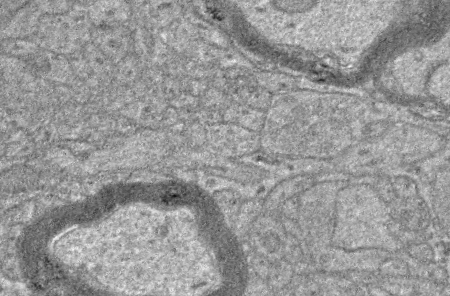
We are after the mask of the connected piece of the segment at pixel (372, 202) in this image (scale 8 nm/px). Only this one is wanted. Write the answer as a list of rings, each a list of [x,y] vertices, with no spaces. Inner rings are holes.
[[[350,184],[342,188],[337,194],[332,243],[345,250],[380,248],[390,252],[399,251],[404,248],[404,244],[389,231],[390,218],[388,203],[380,197],[373,186]]]

